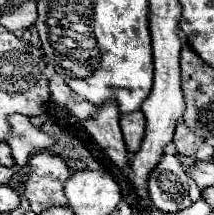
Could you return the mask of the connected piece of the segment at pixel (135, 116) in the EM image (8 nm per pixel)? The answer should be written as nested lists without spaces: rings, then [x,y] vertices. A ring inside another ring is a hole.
[[[134,111],[128,115],[120,115],[120,127],[124,133],[124,141],[130,153],[136,153],[142,145],[142,137],[146,131],[146,121],[144,121],[144,113],[142,111]]]

